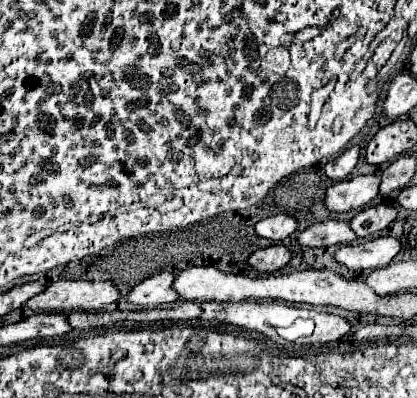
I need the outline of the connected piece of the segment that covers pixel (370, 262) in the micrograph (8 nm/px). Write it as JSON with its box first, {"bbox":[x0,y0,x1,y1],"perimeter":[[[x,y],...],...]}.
{"bbox":[337,236,401,270],"perimeter":[[[381,236],[369,242],[357,242],[337,250],[337,262],[349,270],[377,270],[387,266],[401,250],[401,242],[393,236]]]}

